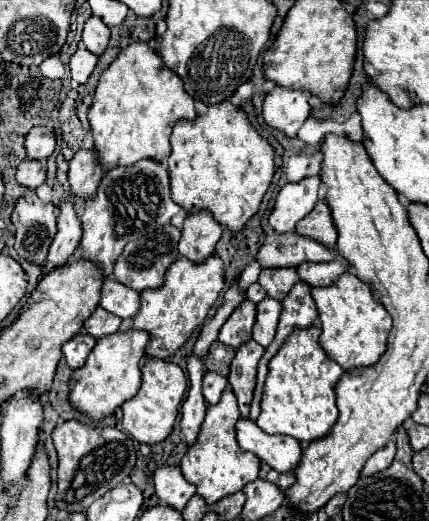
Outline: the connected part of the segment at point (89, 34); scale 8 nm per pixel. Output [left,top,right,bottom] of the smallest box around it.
[81,16,109,56]

